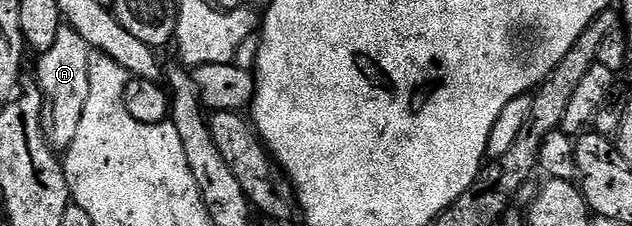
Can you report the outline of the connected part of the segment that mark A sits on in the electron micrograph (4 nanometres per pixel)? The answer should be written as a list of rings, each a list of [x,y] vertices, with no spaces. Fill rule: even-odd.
[[[61,25],[58,29],[58,37],[54,40],[54,45],[50,45],[50,49],[46,49],[39,56],[40,64],[36,67],[34,83],[35,86],[39,87],[44,102],[42,105],[42,129],[46,141],[60,153],[67,151],[69,145],[74,141],[74,137],[78,134],[78,125],[82,121],[82,109],[86,109],[86,97],[90,97],[89,54],[88,43],[82,41],[82,37],[78,37],[78,33],[74,33],[72,27]]]

